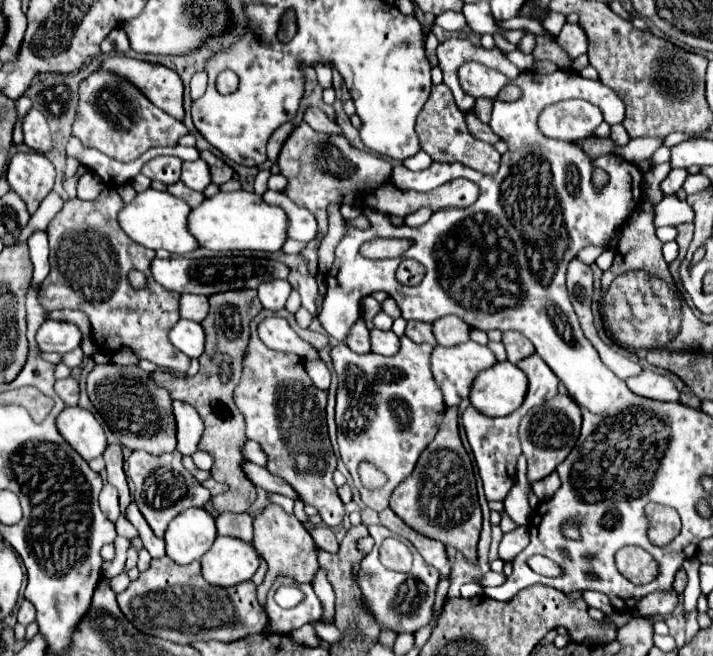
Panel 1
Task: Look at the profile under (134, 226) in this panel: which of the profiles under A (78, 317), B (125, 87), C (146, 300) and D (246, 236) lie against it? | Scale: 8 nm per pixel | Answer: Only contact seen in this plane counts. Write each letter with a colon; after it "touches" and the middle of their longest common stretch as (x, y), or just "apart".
A: apart
B: apart
C: touches (128, 235)
D: touches (190, 230)

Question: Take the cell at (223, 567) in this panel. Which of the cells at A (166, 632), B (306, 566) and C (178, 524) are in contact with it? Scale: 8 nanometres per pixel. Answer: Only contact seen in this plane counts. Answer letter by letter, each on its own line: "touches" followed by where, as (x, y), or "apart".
A: touches (218, 586)
B: touches (254, 547)
C: touches (208, 548)

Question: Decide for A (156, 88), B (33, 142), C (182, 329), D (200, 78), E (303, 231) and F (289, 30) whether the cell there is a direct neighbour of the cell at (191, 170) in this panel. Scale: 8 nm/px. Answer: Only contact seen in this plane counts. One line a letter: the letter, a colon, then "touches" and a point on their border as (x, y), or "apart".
A: apart
B: apart
C: apart
D: apart
E: apart
F: apart

